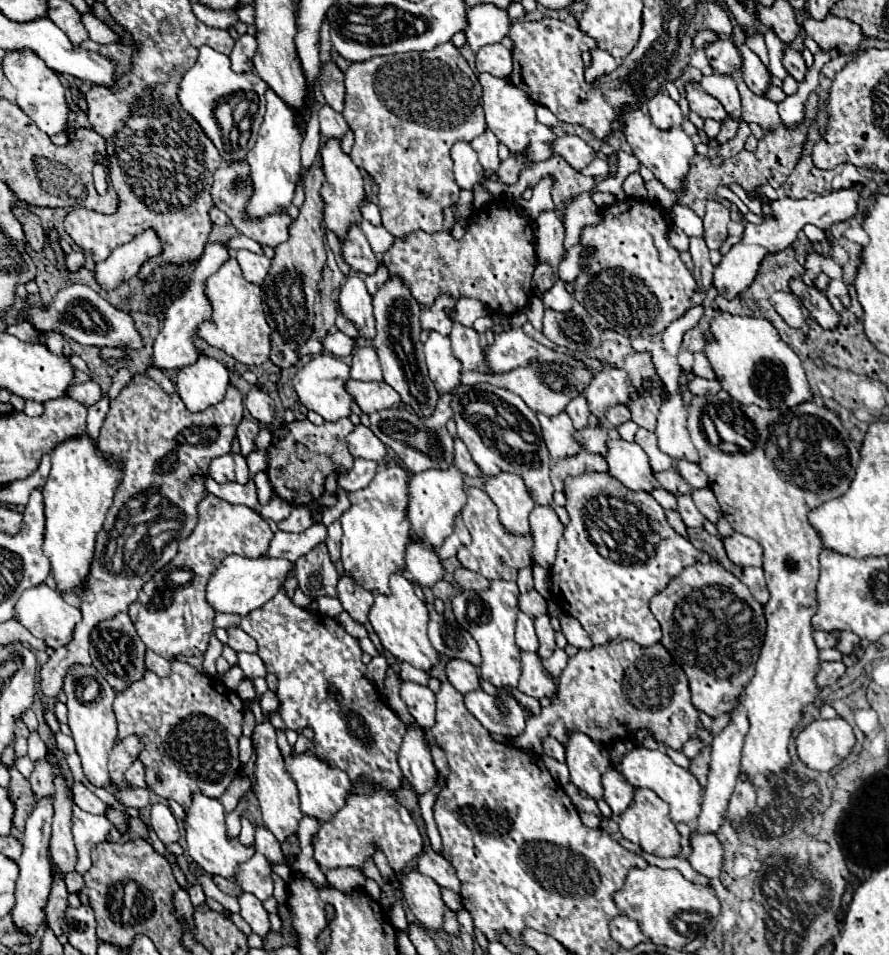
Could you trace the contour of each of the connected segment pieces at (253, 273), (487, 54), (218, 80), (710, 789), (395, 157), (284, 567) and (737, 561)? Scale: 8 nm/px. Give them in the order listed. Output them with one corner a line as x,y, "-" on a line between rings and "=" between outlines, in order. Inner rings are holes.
240,249
236,253
236,259
238,259
240,267
242,267
244,279
250,281
250,283
256,283
256,285
260,285
266,279
270,263
272,263
266,255
256,255
256,253
246,251
246,249
=
496,43
496,45
486,45
476,53
476,69
478,73
486,71
494,77
508,77
512,73
512,53
=
204,45
204,47
200,49
198,61
182,75
182,81
180,81
180,85
178,85
178,101
180,101
182,109
184,109
186,113
190,113
190,115
198,121
198,125
202,127
202,131
208,135
208,139
210,139
210,141
214,143
214,147
218,149
220,157
222,157
224,161
232,163
232,161
242,161
242,159
246,157
246,153
254,147
254,139
256,139
258,127
262,125
262,119
264,119
264,107
266,107
264,93
266,93
266,89
268,89
268,85
264,83
264,79
262,79
260,75
256,75
256,73
242,73
242,75
234,73
234,71
230,69
230,59
228,59
228,55
224,55
224,53
220,53
220,51
216,51
216,49
208,47
208,45
-
236,91
252,91
252,93
256,93
256,105
252,103
252,111
250,111
252,137
250,137
250,141
248,141
248,145
246,145
244,149
238,147
238,141
236,141
236,143
232,141
234,137
230,137
228,141
222,137
220,125
218,125
218,121
216,121
216,117
214,117
214,109
216,109
216,105
218,105
218,99
228,97
228,95
232,95
232,93
236,93
=
734,709
730,715
730,725
714,735
712,741
712,759
710,759
710,767
708,767
708,783
704,787
704,801
702,801
702,811
696,819
696,827
692,833
716,833
726,817
726,807
728,807
728,799
734,791
736,779
738,779
738,759
744,747
744,737
748,731
748,719
746,713
742,709
=
442,43
430,51
410,51
410,53
402,53
402,55
386,55
386,57
374,57
362,63
352,63
348,73
346,73
346,103
344,103
344,119
350,125
352,133
354,133
354,145
352,145
352,161
368,171
376,185
380,187
378,191
378,207
382,213
382,225
394,235
394,237
402,237
402,235
410,235
410,231
426,231
426,233
436,233
444,229
444,209
446,207
454,207
458,203
458,185
454,183
454,175
452,175
452,157
450,157
450,149
456,141
472,141
474,137
478,137
480,133
486,131
486,121
484,121
484,111
482,111
482,85
476,79
476,75
468,69
468,61
462,57
462,53
454,47
454,43
=
228,555
218,571
210,577
210,583
206,587
206,599
218,613
238,613
248,615
250,611
262,607
268,599
272,599
282,585
286,583
286,577
294,569
294,563
288,559
274,559
274,557
242,557
242,555
=
734,533
732,537
722,539
726,553
730,557
730,561
734,565
742,565
742,567
762,567
762,547
756,539
746,537
742,533

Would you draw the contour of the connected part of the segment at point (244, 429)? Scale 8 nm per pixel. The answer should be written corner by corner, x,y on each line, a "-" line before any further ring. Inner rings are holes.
244,419
238,427
238,441
240,441
240,453
244,457
248,457
254,451
254,443
256,443
256,435
258,435
258,425

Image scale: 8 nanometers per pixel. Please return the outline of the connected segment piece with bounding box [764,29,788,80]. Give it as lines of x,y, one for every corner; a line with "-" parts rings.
766,29
764,41
766,41
766,47
768,47
768,57
770,57
768,67
770,67
772,75
774,75
774,77
780,77
781,80
786,79
786,77
788,77
788,71
786,71
784,65
782,65
782,57
784,57
784,51
788,49
788,43
780,41
780,39
774,35
772,29

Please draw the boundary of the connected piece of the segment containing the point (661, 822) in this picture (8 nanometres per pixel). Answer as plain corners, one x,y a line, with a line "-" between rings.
636,789
634,803
618,817
618,825
620,833
630,841
640,843
646,853
654,853
658,857
676,857
680,851
682,837
668,815
668,805
650,789

